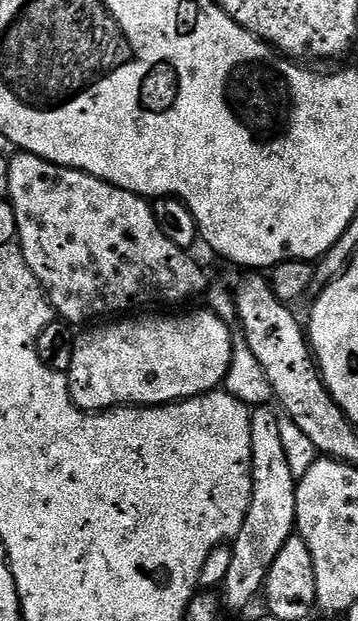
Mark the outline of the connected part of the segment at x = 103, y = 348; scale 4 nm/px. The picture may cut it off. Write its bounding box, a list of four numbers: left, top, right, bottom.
[68,309,235,411]

